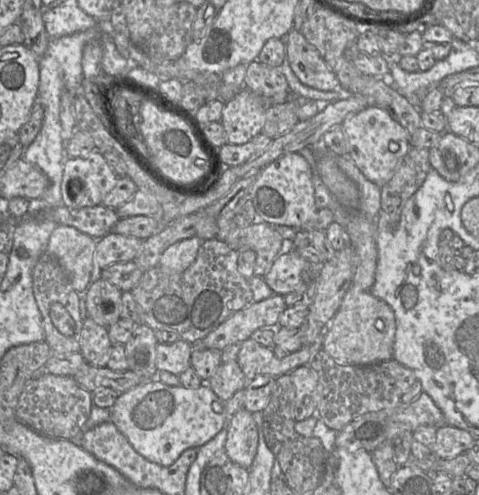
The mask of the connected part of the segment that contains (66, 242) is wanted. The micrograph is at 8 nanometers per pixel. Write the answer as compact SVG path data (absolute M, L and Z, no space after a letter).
M58 225L50 235L47 252L57 259L79 293L97 281L93 261L96 243L97 239L67 225Z

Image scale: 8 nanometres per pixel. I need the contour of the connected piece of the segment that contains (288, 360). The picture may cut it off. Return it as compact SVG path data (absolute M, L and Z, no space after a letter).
M329 325L323 327L322 333L318 335L311 345L304 345L300 350L279 358L272 348L265 347L253 339L241 343L237 363L248 380L257 376L269 375L277 377L293 369L306 365L309 360L322 349L324 335Z

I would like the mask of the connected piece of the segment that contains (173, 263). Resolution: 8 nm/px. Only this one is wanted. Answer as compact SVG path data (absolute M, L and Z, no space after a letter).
M195 236L172 244L163 252L156 267L165 273L179 273L186 270L195 261L203 241Z

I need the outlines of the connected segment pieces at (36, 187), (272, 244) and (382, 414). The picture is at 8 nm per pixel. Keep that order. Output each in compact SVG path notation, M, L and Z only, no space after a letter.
M19 159L3 178L1 196L5 200L16 197L37 199L42 197L47 185L47 177L38 167Z
M255 221L251 225L236 228L224 235L222 235L222 232L219 232L216 238L224 241L231 249L239 253L244 252L244 250L253 250L256 253L254 276L257 275L260 277L265 276L270 271L274 261L279 255L294 249L291 241L285 240L275 229L274 225L264 221Z
M421 392L411 403L393 409L366 413L357 417L337 432L335 447L345 448L350 452L365 449L372 452L384 442L391 442L405 432L413 432L422 425L440 427L445 424L444 416L432 398Z

